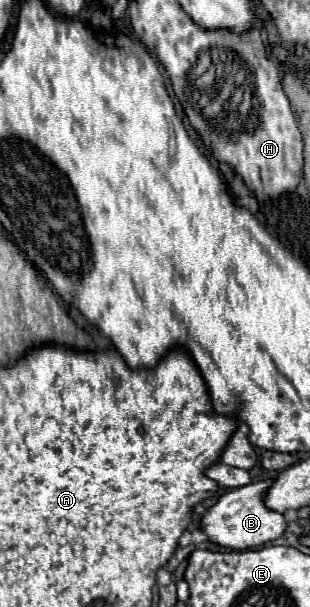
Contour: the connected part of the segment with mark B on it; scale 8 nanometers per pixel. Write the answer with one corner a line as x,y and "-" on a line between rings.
260,480
252,482
248,486
236,488
226,492
202,518
200,518
200,528
208,534
208,538
220,546
232,548
232,550
246,550
246,548
256,548
266,542
272,542
282,536
286,530
288,522
280,512
270,510
264,504
264,496
270,488
272,480

